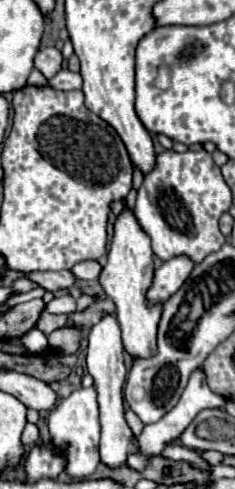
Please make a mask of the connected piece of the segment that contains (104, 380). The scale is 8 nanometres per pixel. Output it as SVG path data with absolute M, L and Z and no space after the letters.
M104 317L90 329L88 335L88 373L94 379L94 387L98 393L98 407L100 407L100 423L102 423L102 439L100 439L100 459L108 467L120 467L126 463L126 455L130 449L130 439L134 437L126 419L124 419L124 399L122 387L126 381L126 367L124 367L124 347L120 337L120 327L116 317Z

